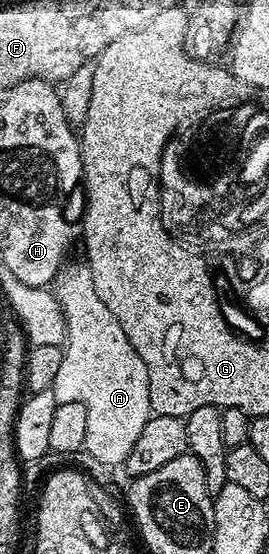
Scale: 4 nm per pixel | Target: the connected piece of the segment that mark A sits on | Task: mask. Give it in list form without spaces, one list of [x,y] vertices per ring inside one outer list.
[[[87,264],[71,265],[61,272],[54,285],[54,294],[64,313],[67,337],[62,346],[62,367],[58,367],[58,379],[54,379],[51,390],[59,403],[77,401],[86,407],[86,453],[100,465],[120,467],[126,455],[130,455],[142,427],[153,416],[146,363],[130,347],[126,331],[110,315],[110,307],[98,299]]]

